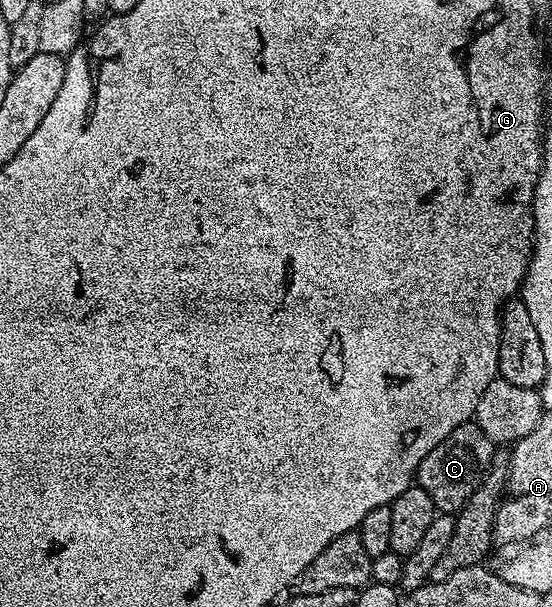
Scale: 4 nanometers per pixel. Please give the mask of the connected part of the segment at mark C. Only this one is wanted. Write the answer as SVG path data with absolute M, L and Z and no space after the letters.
M468 422L457 426L437 446L433 446L425 458L421 458L417 469L418 487L423 488L429 498L433 498L440 513L458 513L491 467L496 451L496 445L479 424Z

